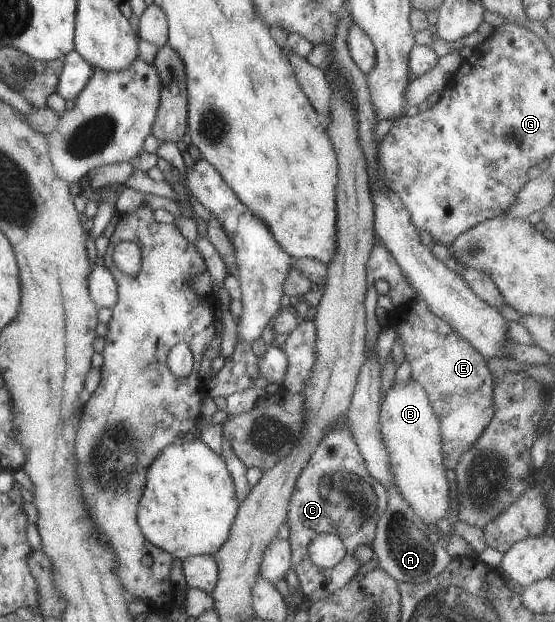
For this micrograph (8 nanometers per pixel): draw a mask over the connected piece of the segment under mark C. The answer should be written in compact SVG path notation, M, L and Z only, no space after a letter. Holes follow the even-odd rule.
M341 425L324 436L297 477L286 519L290 530L291 567L300 581L304 599L311 603L325 599L357 575L360 564L353 553L361 545L372 545L377 522L387 509L388 499L385 486L367 471L367 463L350 429ZM319 534L339 536L345 544L347 555L337 565L321 568L310 560L308 545Z

